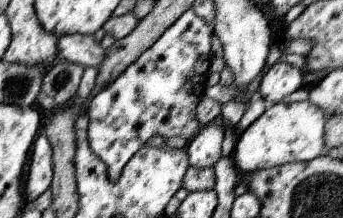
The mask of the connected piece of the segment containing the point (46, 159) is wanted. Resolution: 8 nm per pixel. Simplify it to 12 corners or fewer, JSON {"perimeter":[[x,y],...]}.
{"perimeter":[[38,136],[26,178],[26,199],[33,202],[53,180],[53,151]]}

